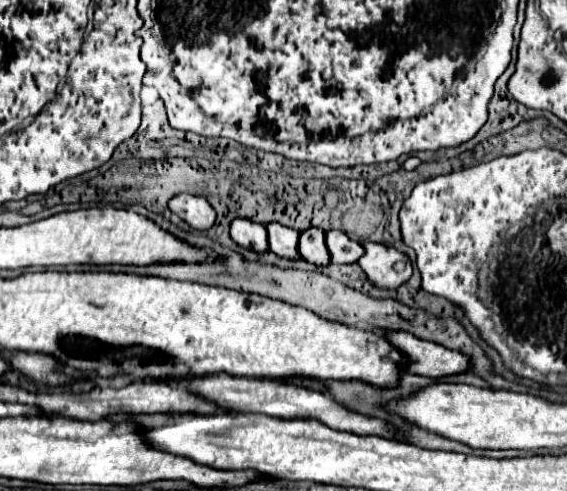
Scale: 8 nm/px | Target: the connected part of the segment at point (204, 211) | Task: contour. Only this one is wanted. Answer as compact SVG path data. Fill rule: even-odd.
M189 193L175 195L169 201L169 209L197 231L207 231L215 223L215 211L203 197L195 197Z

